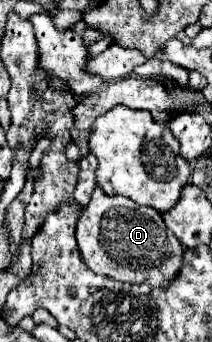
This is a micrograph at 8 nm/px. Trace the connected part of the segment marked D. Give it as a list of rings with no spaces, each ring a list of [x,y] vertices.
[[[101,186],[93,190],[91,202],[81,210],[77,220],[77,244],[81,250],[83,262],[95,272],[105,274],[109,278],[129,282],[129,284],[149,284],[149,286],[165,286],[169,280],[175,278],[177,270],[181,268],[183,260],[183,246],[175,238],[169,228],[165,228],[163,216],[155,208],[145,208],[133,204],[133,200],[123,196],[107,196]]]

